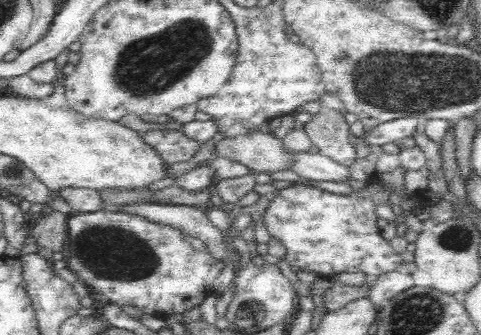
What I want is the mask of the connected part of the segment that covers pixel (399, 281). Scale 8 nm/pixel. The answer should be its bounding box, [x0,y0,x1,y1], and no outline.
[368,268,414,307]

